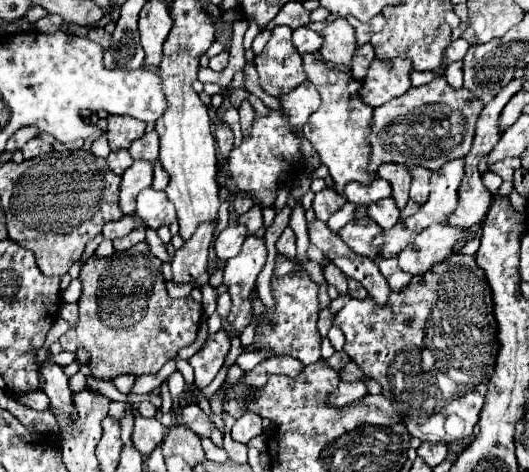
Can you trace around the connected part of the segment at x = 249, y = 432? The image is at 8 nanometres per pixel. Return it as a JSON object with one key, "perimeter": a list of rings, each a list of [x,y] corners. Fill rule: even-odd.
{"perimeter":[[[247,412],[243,418],[239,418],[233,428],[231,428],[231,438],[235,442],[241,442],[241,444],[247,444],[251,438],[259,436],[263,432],[263,424],[261,424],[261,416],[253,414],[253,412]]]}

